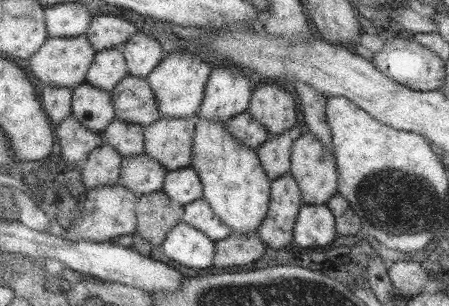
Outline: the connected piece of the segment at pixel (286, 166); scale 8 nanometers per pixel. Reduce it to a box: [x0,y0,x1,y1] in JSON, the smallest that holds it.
[257,125,302,179]

